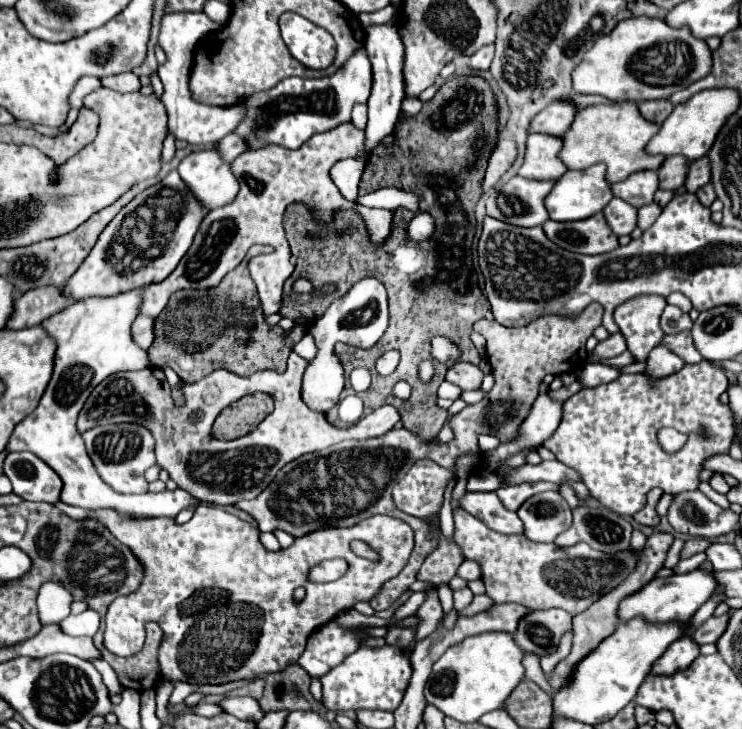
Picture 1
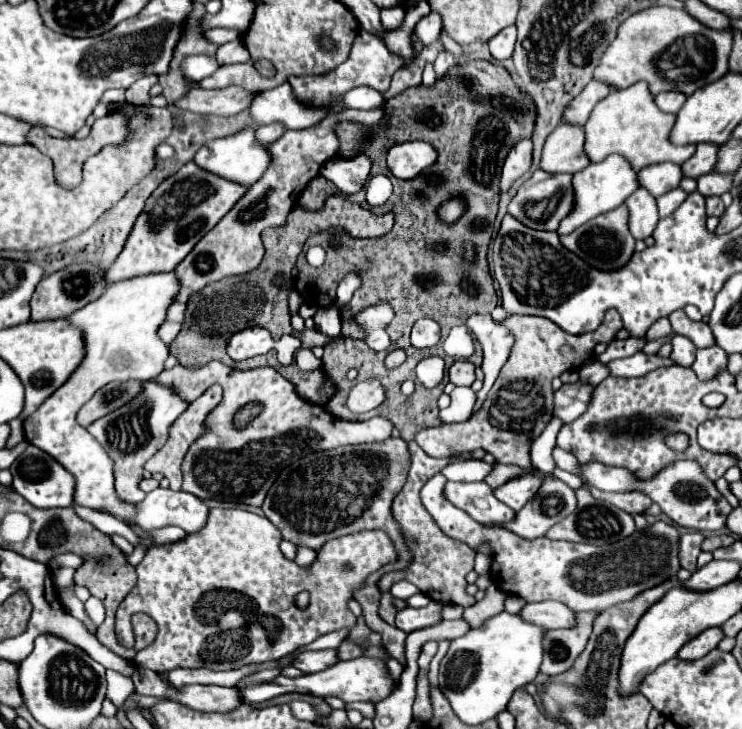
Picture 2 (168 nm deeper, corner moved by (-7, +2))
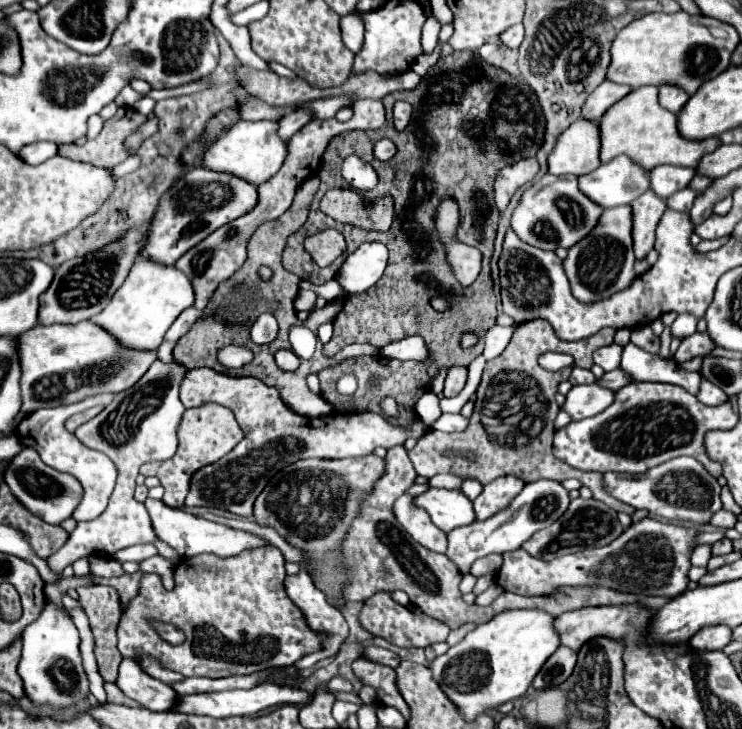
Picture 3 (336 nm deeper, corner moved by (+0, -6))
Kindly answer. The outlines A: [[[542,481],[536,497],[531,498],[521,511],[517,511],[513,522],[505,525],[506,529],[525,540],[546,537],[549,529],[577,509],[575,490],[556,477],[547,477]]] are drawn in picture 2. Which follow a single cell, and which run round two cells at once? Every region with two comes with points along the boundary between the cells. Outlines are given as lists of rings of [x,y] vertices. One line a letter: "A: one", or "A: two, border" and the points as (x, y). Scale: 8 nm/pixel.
A: one

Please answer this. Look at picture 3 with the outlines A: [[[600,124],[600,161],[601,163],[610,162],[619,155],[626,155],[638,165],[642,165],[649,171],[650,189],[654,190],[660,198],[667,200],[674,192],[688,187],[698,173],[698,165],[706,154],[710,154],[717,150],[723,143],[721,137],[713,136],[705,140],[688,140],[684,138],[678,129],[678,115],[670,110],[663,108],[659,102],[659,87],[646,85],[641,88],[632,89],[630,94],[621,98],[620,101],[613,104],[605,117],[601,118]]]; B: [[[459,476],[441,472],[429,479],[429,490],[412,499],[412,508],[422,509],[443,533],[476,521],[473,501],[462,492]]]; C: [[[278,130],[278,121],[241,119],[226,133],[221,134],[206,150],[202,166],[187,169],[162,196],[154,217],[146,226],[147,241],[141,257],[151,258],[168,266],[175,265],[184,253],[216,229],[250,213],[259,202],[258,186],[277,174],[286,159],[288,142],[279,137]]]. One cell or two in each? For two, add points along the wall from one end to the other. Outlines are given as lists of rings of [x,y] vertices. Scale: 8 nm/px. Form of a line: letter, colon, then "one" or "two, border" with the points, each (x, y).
A: two, border (696, 169), (686, 165), (661, 163), (648, 170)
B: two, border (429, 487), (445, 488), (460, 489)
C: two, border (202, 166), (215, 171), (233, 173), (237, 177), (242, 177), (252, 182), (257, 187)

